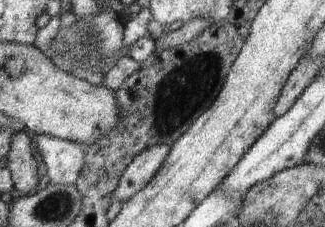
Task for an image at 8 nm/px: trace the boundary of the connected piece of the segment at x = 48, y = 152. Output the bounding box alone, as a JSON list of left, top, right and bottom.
[34,135,85,185]

